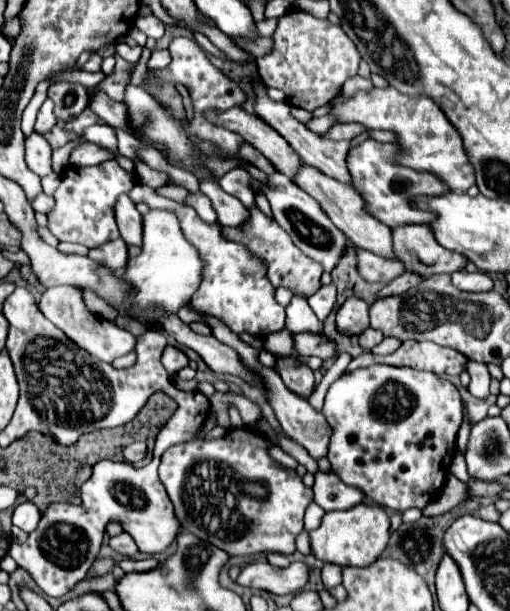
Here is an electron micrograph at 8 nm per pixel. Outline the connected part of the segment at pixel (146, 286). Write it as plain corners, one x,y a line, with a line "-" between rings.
148,211
144,215
144,245
142,255
128,261
122,279
136,287
134,309
142,313
142,323
154,323
158,313
176,313
190,301
192,293
200,285
202,259
196,249
184,239
176,215
170,211

